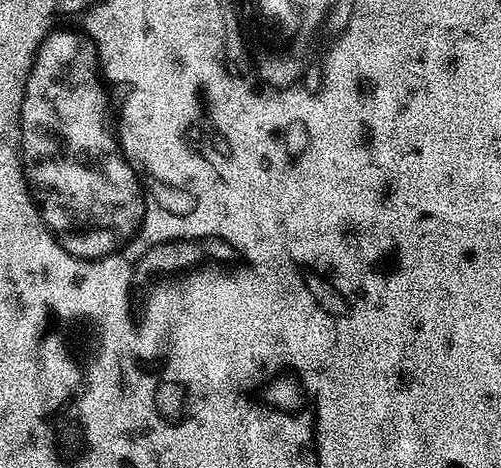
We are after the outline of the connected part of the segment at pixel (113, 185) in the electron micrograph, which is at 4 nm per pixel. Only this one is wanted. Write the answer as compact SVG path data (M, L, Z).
M61 26L50 31L35 54L21 107L21 166L25 170L25 182L29 186L29 194L41 212L43 222L61 243L61 248L67 250L72 256L78 256L80 260L101 260L105 256L120 252L137 235L141 222L145 219L145 193L142 181L138 173L134 172L132 166L122 156L118 137L114 133L112 136L108 126L105 125L105 87L107 84L103 79L97 58L97 48L92 40L80 30L70 30L68 27Z

